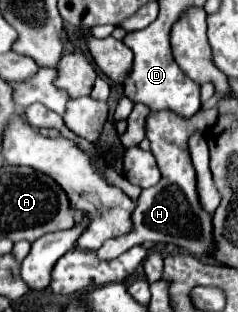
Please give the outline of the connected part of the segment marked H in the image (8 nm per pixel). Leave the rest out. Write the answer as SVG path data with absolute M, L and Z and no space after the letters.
M216 109L198 111L190 123L184 119L178 119L178 115L170 111L156 111L150 113L146 119L146 137L152 143L152 155L156 157L158 169L162 173L162 179L158 185L142 189L140 197L136 199L136 209L132 213L132 231L120 237L114 237L106 241L98 249L100 259L116 259L124 251L128 251L134 245L140 245L144 241L154 243L172 243L188 253L192 253L198 259L210 259L214 261L216 241L214 241L214 227L212 227L212 213L204 211L198 199L198 185L196 185L196 171L190 161L188 143L190 131L206 131L212 127L218 119Z

